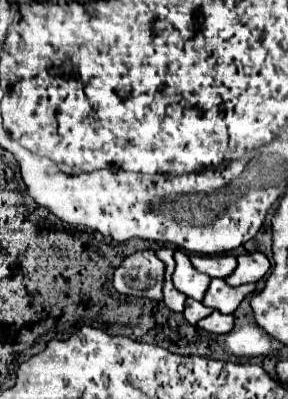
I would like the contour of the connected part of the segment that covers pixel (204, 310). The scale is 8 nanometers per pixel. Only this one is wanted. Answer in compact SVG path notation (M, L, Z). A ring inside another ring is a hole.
M186 299L186 309L184 309L184 317L190 325L196 325L200 319L204 319L208 313L212 313L210 307L202 305L200 301L194 301L194 299Z

